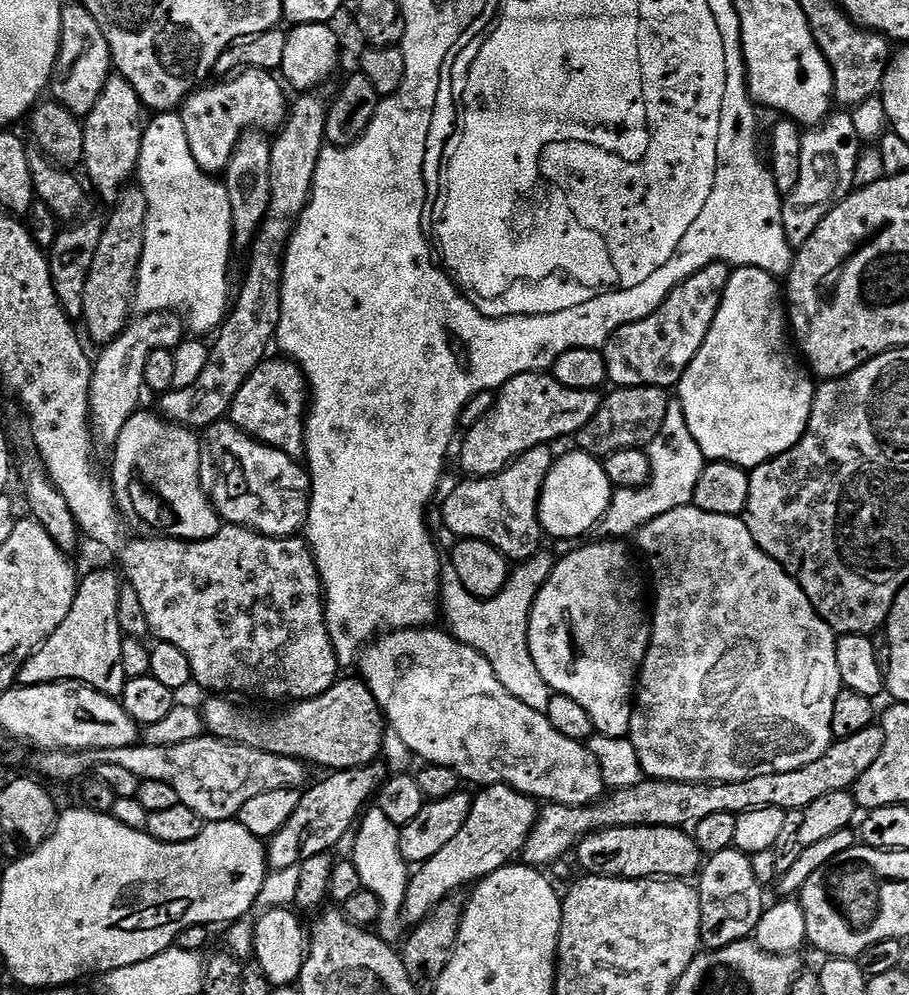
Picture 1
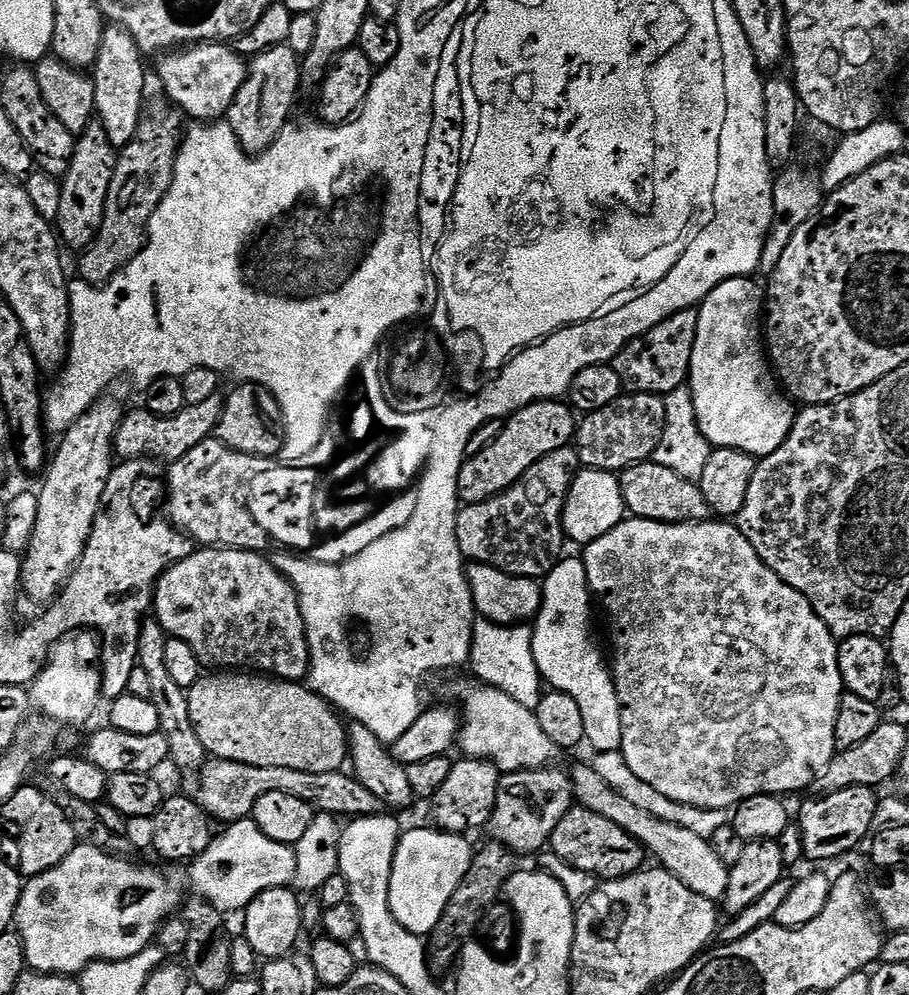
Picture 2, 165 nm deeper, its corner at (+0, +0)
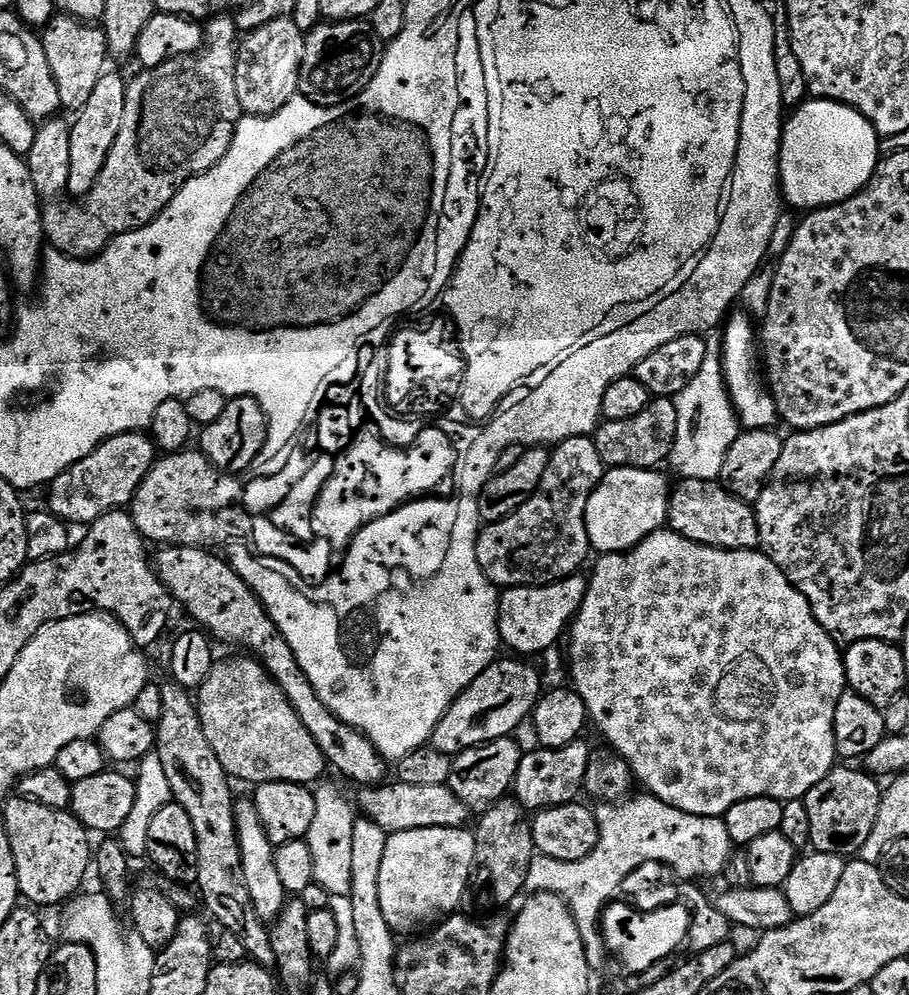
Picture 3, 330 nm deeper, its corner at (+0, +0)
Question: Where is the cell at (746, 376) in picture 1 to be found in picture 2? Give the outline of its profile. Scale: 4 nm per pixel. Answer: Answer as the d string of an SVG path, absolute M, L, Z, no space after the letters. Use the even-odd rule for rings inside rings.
M747 276L730 278L726 282L722 282L718 285L718 287L699 304L698 334L694 338L694 354L690 358L690 370L688 371L687 383L692 390L692 401L694 402L694 410L698 418L698 426L713 448L737 448L751 456L763 458L774 454L774 450L778 450L782 446L782 442L786 442L786 438L790 434L792 424L795 422L798 412L797 409L792 409L792 407L794 407L793 401L782 391L781 385L778 383L777 377L770 367L770 360L766 355L766 344L762 339L762 317L766 312L766 292L761 285L759 288L754 281L755 279Z

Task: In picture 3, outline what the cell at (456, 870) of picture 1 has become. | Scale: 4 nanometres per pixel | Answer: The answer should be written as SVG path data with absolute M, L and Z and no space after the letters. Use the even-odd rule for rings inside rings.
M587 739L570 742L570 746L561 748L533 747L533 752L525 751L520 758L518 774L512 784L515 800L529 813L535 814L545 808L559 804L570 804L581 795L584 787L584 775L588 765L590 747Z

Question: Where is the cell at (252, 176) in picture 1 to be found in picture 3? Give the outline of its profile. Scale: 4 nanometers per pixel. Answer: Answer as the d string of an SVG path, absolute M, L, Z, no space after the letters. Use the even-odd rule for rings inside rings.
M291 20L269 22L243 37L236 53L236 85L241 113L273 116L300 91L300 67L306 33Z

